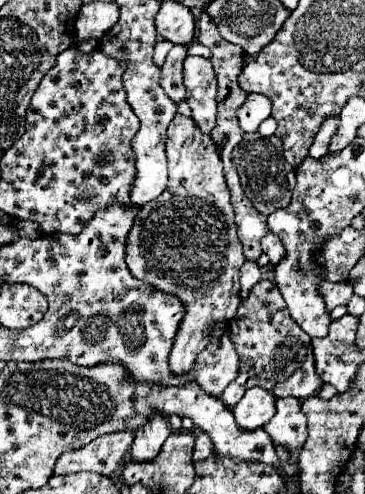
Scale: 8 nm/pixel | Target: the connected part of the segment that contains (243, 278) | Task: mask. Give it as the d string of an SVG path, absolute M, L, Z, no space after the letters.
M246 260L240 268L240 294L246 296L250 286L254 286L260 280L260 266L254 260Z

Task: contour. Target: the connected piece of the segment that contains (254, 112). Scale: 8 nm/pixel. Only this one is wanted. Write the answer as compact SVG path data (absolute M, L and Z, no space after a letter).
M248 94L248 102L238 112L240 128L244 132L256 132L258 126L266 118L270 118L270 110L272 110L270 98L266 98L264 94Z

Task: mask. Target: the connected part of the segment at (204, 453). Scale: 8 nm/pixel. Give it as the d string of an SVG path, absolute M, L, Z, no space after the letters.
M200 434L200 436L196 438L196 446L194 446L194 456L192 456L192 460L194 460L194 462L202 462L202 458L208 458L208 456L210 456L210 450L212 450L210 438L208 438L206 434Z

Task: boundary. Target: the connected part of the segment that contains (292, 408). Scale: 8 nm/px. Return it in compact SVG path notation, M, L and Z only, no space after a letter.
M276 398L276 414L266 426L262 426L278 446L286 446L290 452L290 462L298 468L298 454L302 444L308 438L306 414L302 412L302 404L298 398Z

